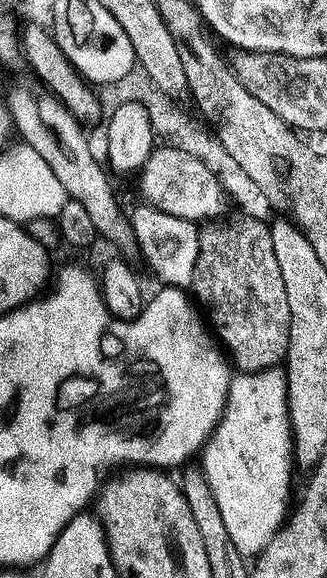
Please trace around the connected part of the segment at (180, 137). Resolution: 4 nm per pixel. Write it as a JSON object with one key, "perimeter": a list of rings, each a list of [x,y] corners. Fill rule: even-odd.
{"perimeter":[[[153,94],[154,97],[145,98],[144,104],[148,108],[148,116],[151,119],[152,131],[157,138],[170,148],[187,153],[190,157],[197,158],[210,173],[218,176],[219,183],[223,186],[228,197],[245,212],[244,215],[252,220],[269,222],[272,218],[272,201],[266,193],[267,188],[256,181],[251,180],[242,165],[230,153],[226,153],[217,136],[212,134],[194,117],[182,109],[176,109],[172,98],[163,94]]]}

